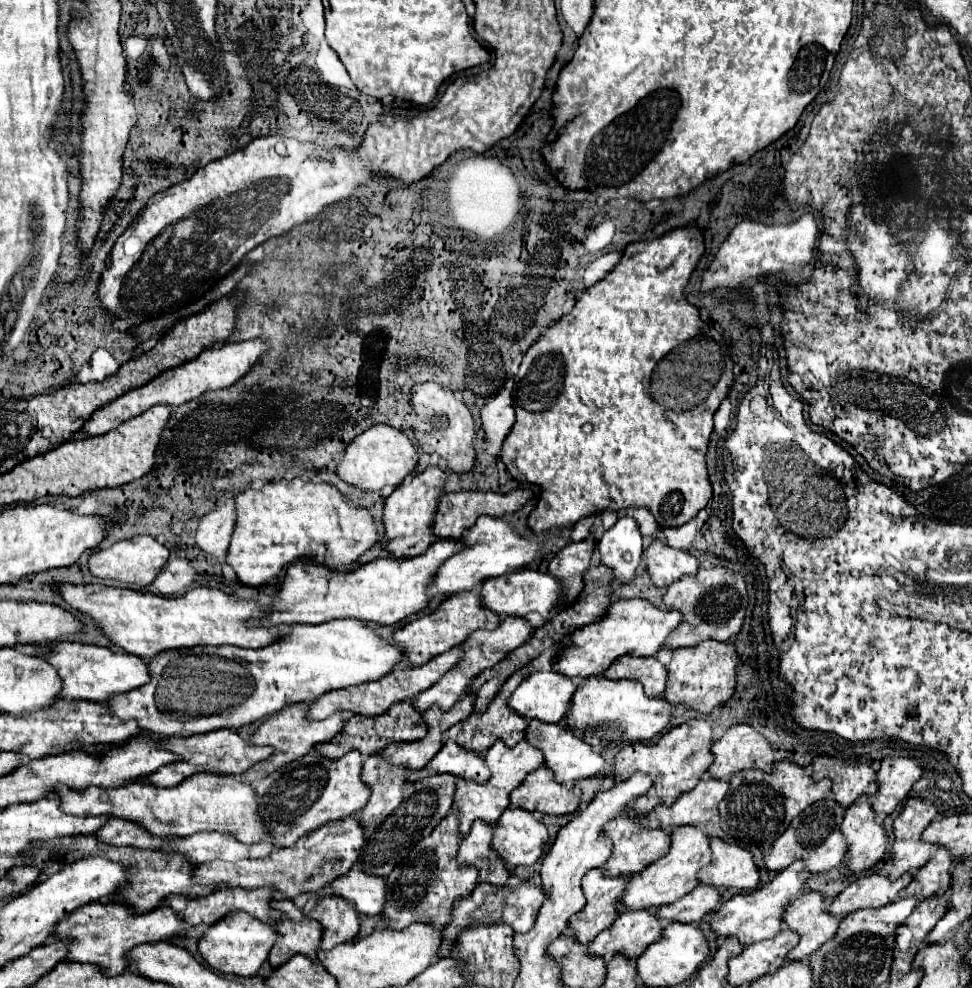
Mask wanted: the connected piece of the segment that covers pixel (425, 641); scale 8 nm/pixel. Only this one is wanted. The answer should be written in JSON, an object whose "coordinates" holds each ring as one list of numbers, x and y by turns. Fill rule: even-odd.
{"coordinates":[[466,590,466,592,458,592,454,596,448,596,438,610,434,610,432,614,424,614,418,620,412,620,408,624,404,624,402,628,398,628,392,636,394,642,402,644,402,648,406,650,408,662,412,666,424,664,428,660,432,660,434,656,444,654,446,650,464,644,466,636,470,636,474,630,496,630,500,626,500,616,496,616,490,608,486,608,480,600,480,594,476,590]]}

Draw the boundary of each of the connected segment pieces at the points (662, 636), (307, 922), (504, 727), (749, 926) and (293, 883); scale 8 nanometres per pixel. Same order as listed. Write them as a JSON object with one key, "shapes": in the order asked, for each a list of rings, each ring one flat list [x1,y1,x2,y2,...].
{"shapes":[[[644,598,634,600,618,600,610,606,608,614,586,628,578,628,574,636,570,636,570,646,566,646,566,654,562,654,554,662,554,670,562,672,570,678,574,676,602,676,604,670,624,654,632,656,656,656,656,652,664,646,668,634,682,622,682,612,678,610,660,610,652,602]],[[278,900,278,910,284,912,280,924,276,924,282,938,276,940,276,946,270,950,268,962,272,968,286,964,292,956,302,954,312,962,318,962,318,948,322,944,322,924,318,920,304,916,292,900]],[[522,668,522,670,514,672,514,674,506,680,502,692,496,694,496,696,490,700,488,708,486,708,482,714,472,714,472,716,468,716,466,720,462,720,460,724,454,724,454,728,446,730,446,736,444,736,444,738,456,740,456,742,462,744,464,748,470,748,470,750,476,750,476,752,486,752,486,750,490,748,490,744,494,744,496,738,502,738,508,746,518,744,518,742,524,738,524,732,526,732,526,728,528,728,528,720,526,720,524,716,520,716,518,712,514,712,514,710,508,706,508,698,510,698,510,694,514,692,514,688,518,688,518,684,520,684,526,676,528,676,528,668]],[[796,860,794,864,790,864,788,868,778,872,770,884,766,884,754,892,740,892,736,896,732,896,728,902,724,902,710,920,712,930,718,936,730,936,730,934,738,936,744,946,766,940,766,938,774,938,782,930,786,906,804,890,804,880,806,880,804,860]],[[348,816,344,820,334,820,314,830,312,834,302,836,294,846,276,846,274,852,266,858,246,858,238,862,210,860,196,864,196,884,224,884,224,886,240,886,240,888,262,888,274,886,284,892,288,898,296,898,304,892,318,892,326,888,336,878,344,876,352,864,358,860,360,850,364,846,364,826,356,816]]]}

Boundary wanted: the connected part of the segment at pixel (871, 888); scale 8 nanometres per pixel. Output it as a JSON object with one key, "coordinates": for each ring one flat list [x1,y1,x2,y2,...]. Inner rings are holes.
{"coordinates":[[878,872,860,876,834,898,834,902,828,906,828,912,844,916,860,908,882,908,894,902,898,892,906,888,910,880,912,880,912,874,904,874,898,880,890,880,888,876,882,876]]}

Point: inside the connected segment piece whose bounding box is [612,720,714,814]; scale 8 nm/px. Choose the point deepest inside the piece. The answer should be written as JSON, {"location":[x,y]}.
{"location":[676,762]}

